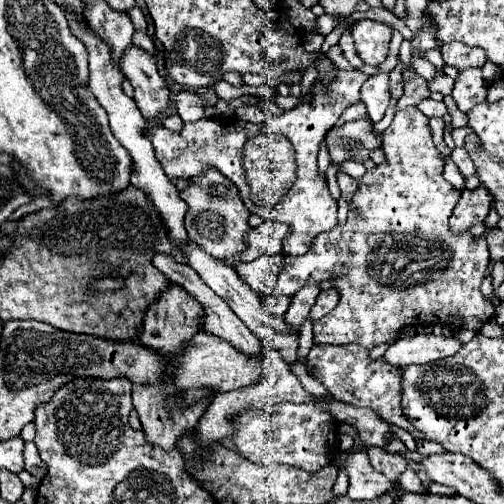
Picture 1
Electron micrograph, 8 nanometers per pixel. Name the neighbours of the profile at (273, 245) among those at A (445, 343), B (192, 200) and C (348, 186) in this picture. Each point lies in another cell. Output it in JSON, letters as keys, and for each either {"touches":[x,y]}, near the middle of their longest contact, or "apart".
{"A":"apart","B":{"touches":[243,250]},"C":"apart"}

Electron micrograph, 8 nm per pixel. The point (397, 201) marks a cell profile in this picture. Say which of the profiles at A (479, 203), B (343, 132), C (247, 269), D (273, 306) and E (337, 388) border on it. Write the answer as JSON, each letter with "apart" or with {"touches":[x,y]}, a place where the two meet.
{"A":{"touches":[450,217]},"B":{"touches":[382,141]},"C":{"touches":[278,273]},"D":{"touches":[282,294]},"E":{"touches":[344,344]}}

